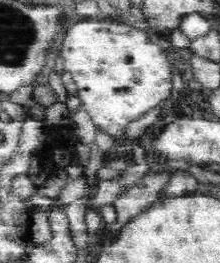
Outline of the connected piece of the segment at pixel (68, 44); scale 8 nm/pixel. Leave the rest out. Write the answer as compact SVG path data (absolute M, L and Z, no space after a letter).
M96 18L74 21L66 29L60 49L64 71L71 73L82 106L97 127L97 132L101 132L101 134L107 134L120 140L129 123L143 117L151 109L159 107L161 103L165 103L171 97L175 47L161 48L151 42L149 35L144 30L124 22L107 22L107 20L97 20Z

